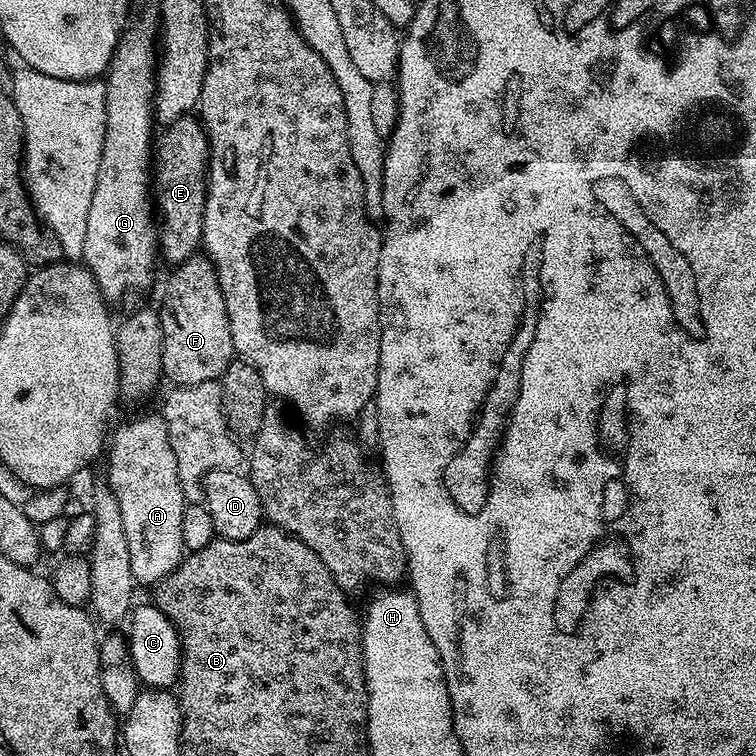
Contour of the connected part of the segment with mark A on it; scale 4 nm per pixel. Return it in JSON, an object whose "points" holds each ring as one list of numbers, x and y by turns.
{"points":[[159,411,148,412,145,416,136,416,133,420,128,420,125,424,120,424,116,428,116,433,111,433,110,443,106,448,106,457,108,456,108,477,106,483,111,488,112,493,118,498,118,510,122,510,122,523,126,525,126,546,130,546,130,570,132,571,132,579,137,585,149,584,155,586,168,577,175,568,180,565,186,555,186,549,182,542,182,514,186,507,184,491,178,482,178,462,174,458,174,450,170,446,170,438,168,431,164,425,164,417]]}

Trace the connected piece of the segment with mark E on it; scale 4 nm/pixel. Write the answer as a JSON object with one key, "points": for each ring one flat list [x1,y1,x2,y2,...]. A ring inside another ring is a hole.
{"points":[[195,115,178,118,154,144,154,208,158,213,158,256,168,266,188,259,201,247,208,193,208,134]]}

